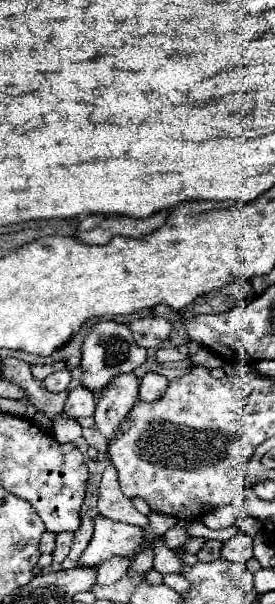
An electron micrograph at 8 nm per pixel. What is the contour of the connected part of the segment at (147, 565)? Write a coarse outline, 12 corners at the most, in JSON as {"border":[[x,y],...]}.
{"border":[[153,548],[131,562],[129,574],[143,574],[153,568]]}

